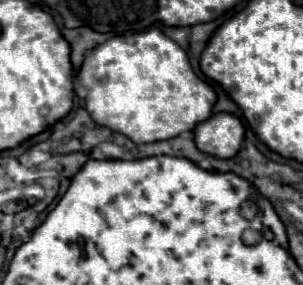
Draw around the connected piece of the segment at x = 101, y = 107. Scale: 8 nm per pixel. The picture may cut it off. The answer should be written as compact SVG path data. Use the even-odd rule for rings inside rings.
M158 28L122 36L115 35L104 44L92 48L82 62L78 78L88 90L86 110L92 120L100 126L128 136L136 144L168 140L182 132L194 130L196 124L210 118L212 106L216 102L216 92L194 74L186 52L174 40L164 36Z

